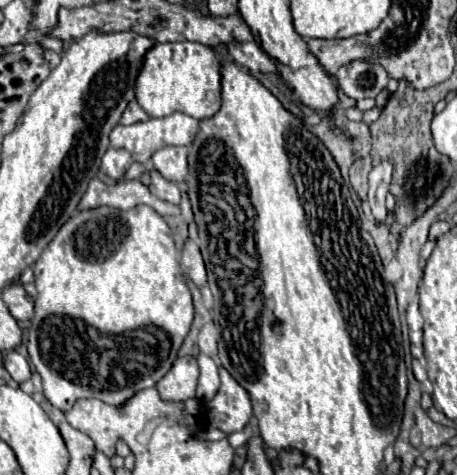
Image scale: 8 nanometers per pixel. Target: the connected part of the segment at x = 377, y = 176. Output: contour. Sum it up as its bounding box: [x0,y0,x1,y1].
[368,160,392,222]

